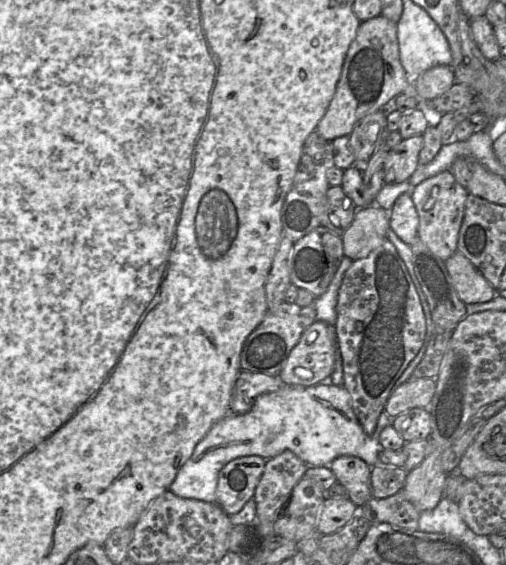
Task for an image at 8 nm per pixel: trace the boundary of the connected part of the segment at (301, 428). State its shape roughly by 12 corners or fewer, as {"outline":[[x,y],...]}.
{"outline":[[343,385],[282,386],[216,422],[169,491],[216,503],[231,460],[379,464]]}

